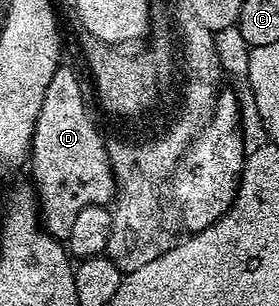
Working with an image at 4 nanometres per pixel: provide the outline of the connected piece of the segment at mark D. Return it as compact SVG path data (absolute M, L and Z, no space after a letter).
M59 65L52 76L52 84L48 84L48 92L44 92L44 104L28 155L44 229L59 240L69 239L76 212L89 206L106 206L116 194L116 179L110 169L103 135L98 135L86 111L82 86L73 68L66 65Z

